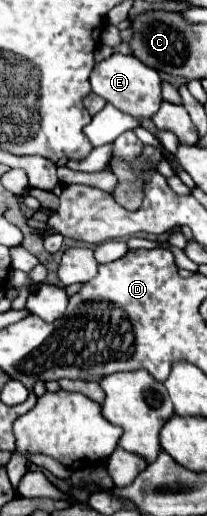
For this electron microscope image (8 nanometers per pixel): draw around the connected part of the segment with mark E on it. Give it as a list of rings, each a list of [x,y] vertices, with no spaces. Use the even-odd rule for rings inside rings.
[[[110,55],[108,59],[96,63],[90,75],[90,85],[96,95],[100,95],[106,103],[112,103],[122,113],[128,113],[132,117],[152,117],[158,109],[162,99],[162,79],[158,71],[142,65],[134,55]]]

